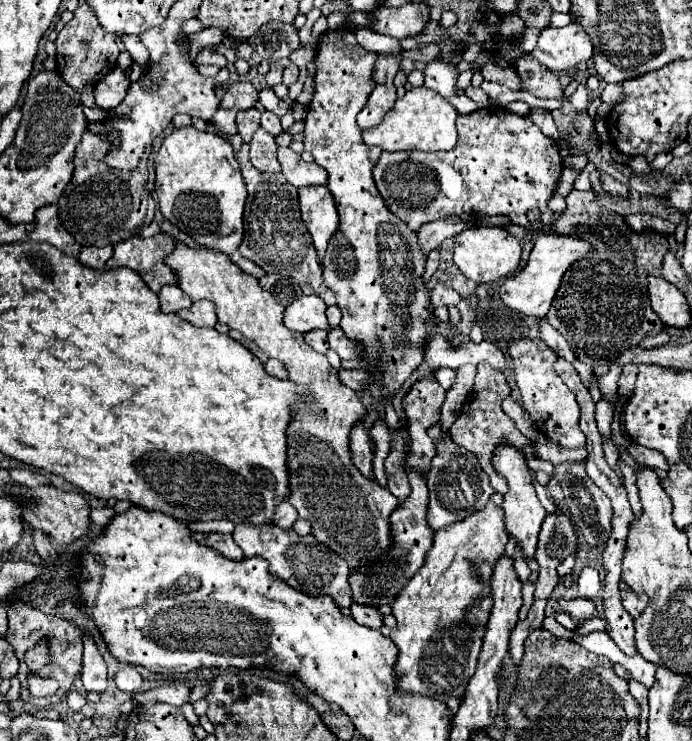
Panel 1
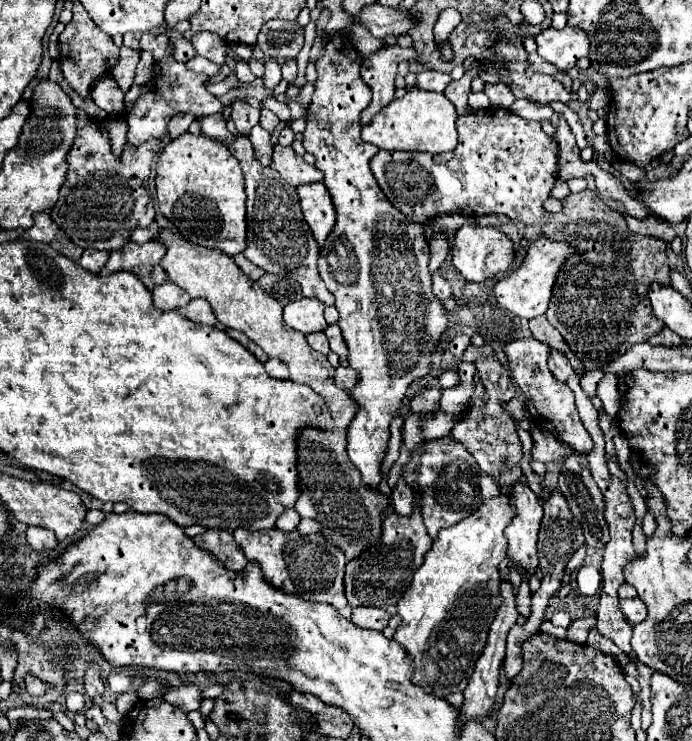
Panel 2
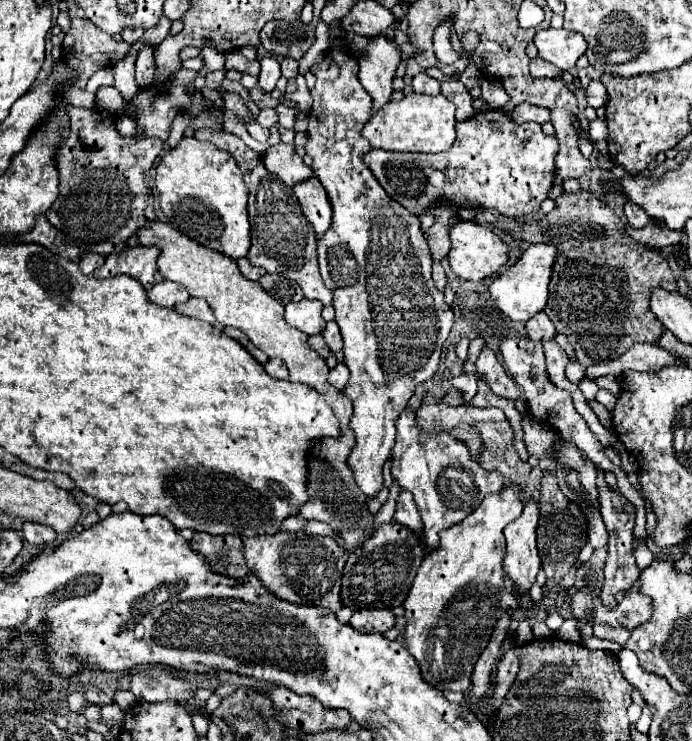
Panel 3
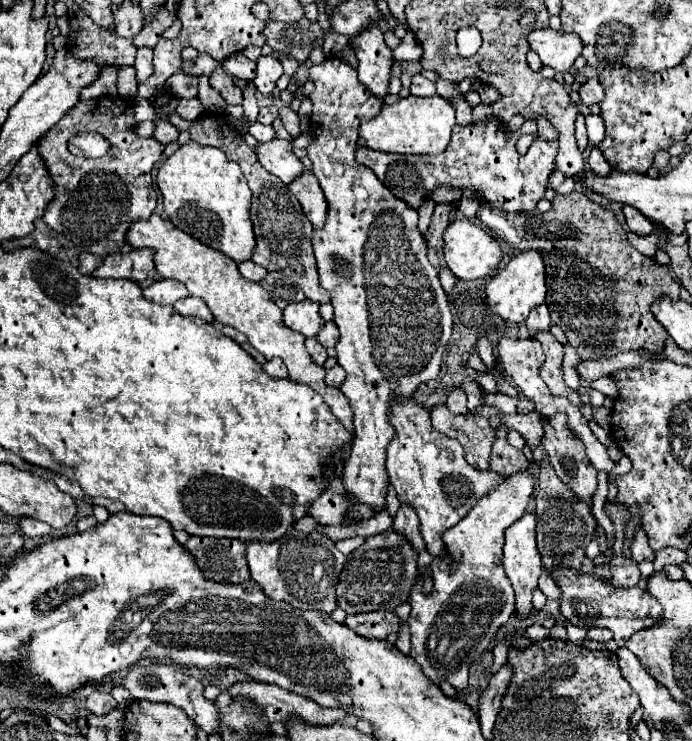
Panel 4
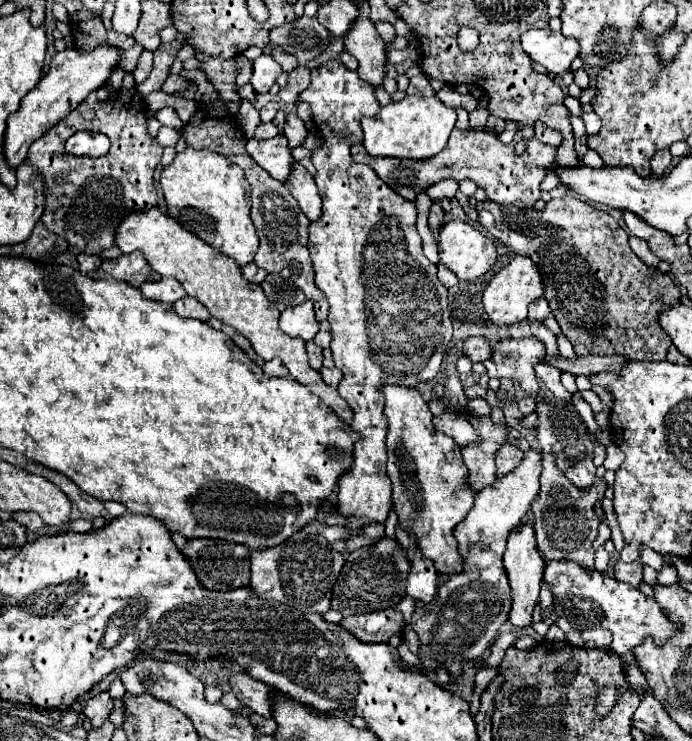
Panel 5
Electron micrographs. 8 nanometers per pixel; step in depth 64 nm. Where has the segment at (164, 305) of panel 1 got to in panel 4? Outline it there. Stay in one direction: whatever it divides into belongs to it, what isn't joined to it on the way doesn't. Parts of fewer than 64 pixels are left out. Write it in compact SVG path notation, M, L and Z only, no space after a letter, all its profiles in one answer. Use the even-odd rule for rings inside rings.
M158 280L152 286L144 288L142 294L144 294L146 300L158 302L158 304L174 304L176 300L186 298L188 290L186 290L186 286L182 282L176 282L176 280Z

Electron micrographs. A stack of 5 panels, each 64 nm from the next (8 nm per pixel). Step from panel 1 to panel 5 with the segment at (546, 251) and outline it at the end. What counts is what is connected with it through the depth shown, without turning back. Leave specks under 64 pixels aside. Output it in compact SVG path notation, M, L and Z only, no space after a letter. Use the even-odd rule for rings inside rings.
M514 256L486 286L482 302L484 302L484 310L490 322L496 326L506 326L506 324L516 324L516 322L526 320L528 304L540 298L542 294L544 294L544 286L542 286L542 278L536 264L526 256Z

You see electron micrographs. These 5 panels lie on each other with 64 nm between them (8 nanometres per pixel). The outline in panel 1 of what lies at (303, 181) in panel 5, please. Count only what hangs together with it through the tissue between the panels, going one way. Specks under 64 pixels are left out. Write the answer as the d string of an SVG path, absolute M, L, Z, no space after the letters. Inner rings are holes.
M304 186L298 188L298 198L300 198L300 212L302 220L306 222L316 252L320 260L326 254L328 240L334 236L338 230L338 212L336 204L332 200L332 194L328 192L326 186Z

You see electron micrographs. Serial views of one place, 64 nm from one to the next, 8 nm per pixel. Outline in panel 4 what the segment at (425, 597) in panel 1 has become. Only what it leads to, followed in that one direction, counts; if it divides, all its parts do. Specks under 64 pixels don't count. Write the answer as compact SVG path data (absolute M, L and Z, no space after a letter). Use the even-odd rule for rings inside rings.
M530 470L504 478L492 492L484 494L464 520L452 526L442 538L448 556L454 560L448 570L440 568L442 558L434 558L432 594L422 592L422 582L412 588L412 612L408 626L412 632L412 658L422 666L426 678L434 684L448 680L456 690L468 686L470 662L478 660L494 634L506 626L514 614L512 584L502 568L504 532L524 516L530 496L534 494L534 476Z

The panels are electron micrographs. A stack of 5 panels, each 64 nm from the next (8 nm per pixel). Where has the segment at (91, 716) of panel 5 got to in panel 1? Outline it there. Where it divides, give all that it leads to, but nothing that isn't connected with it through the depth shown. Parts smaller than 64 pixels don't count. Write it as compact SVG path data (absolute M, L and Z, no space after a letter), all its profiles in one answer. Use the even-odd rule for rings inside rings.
M90 636L83 637L83 667L81 672L81 680L83 686L88 692L98 692L102 694L106 690L106 664L94 644L94 640Z

